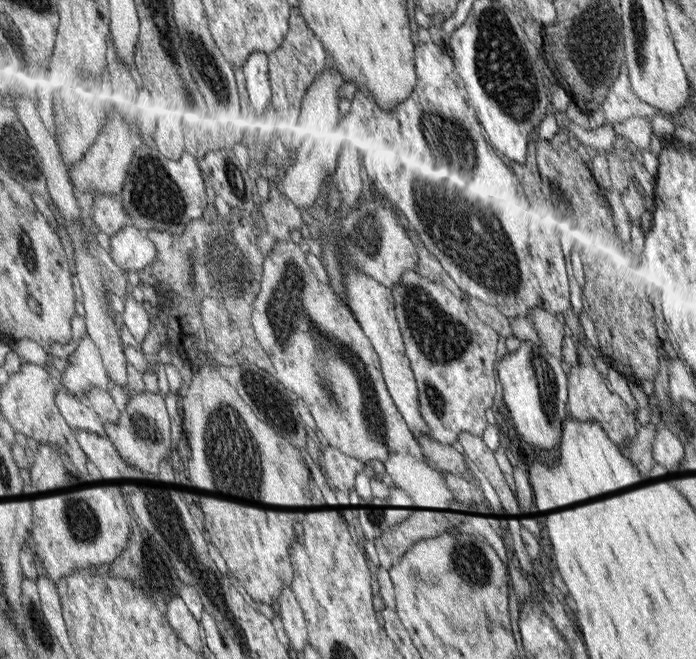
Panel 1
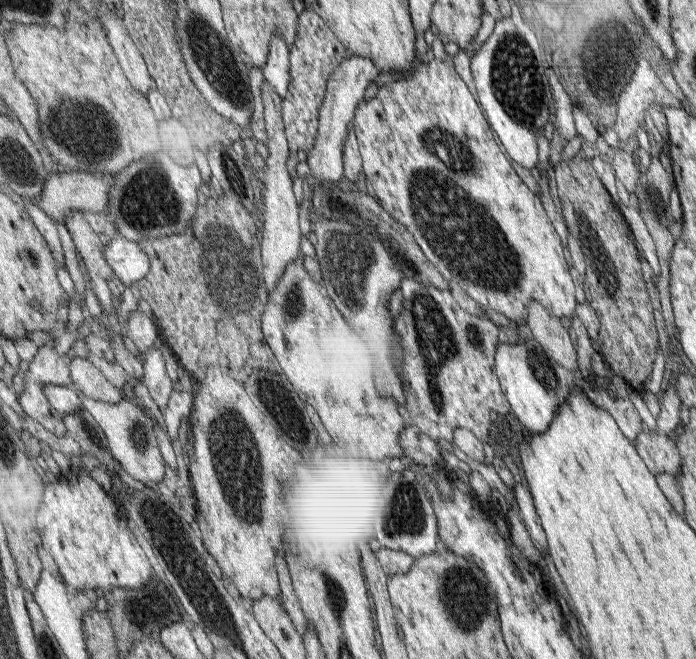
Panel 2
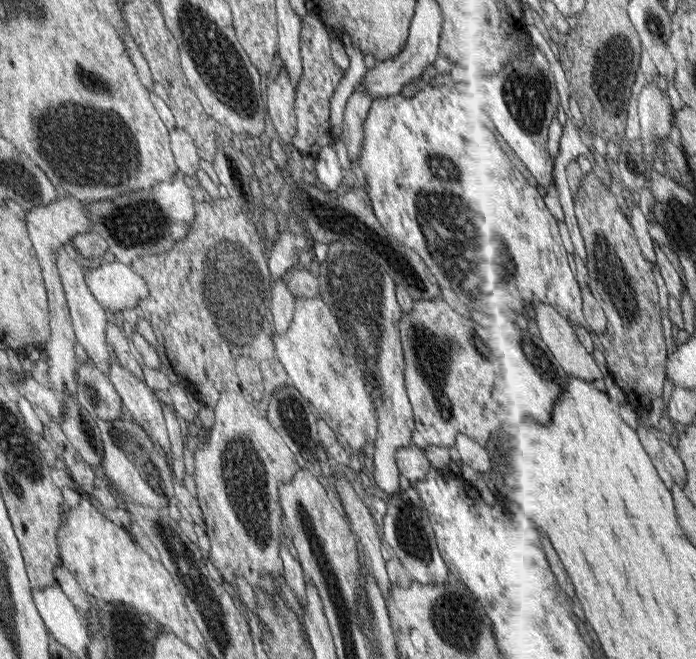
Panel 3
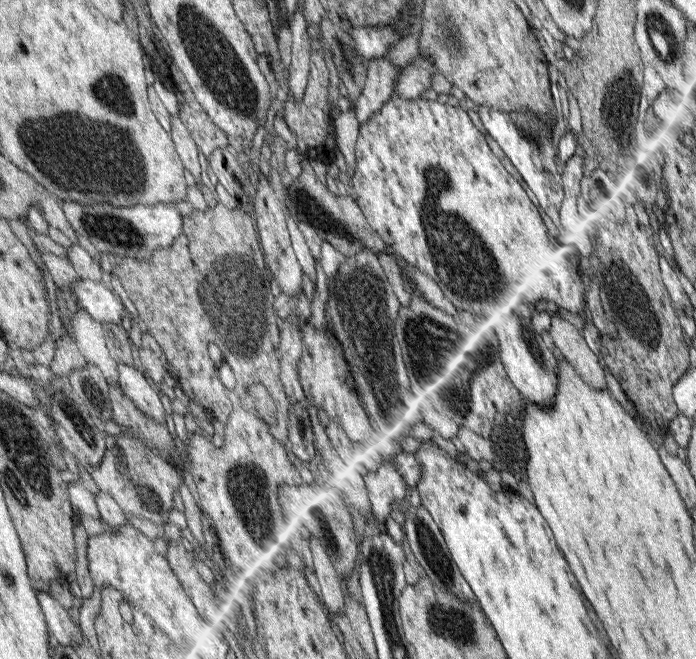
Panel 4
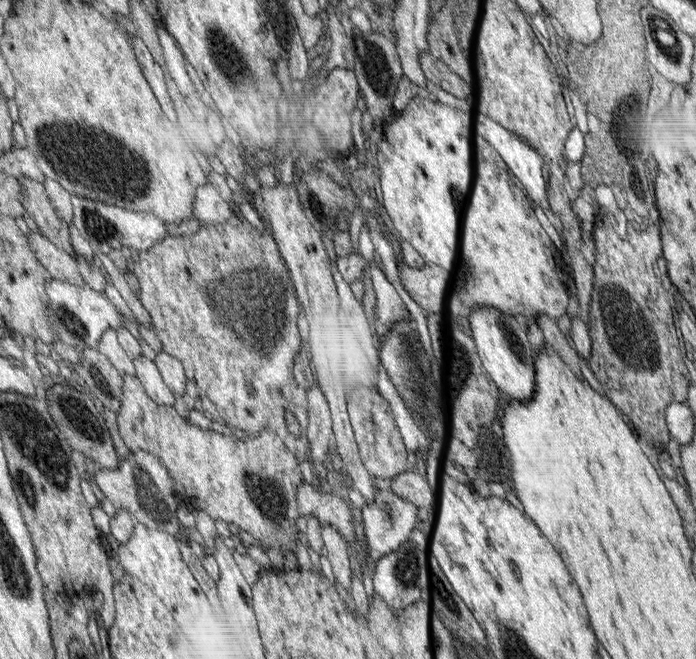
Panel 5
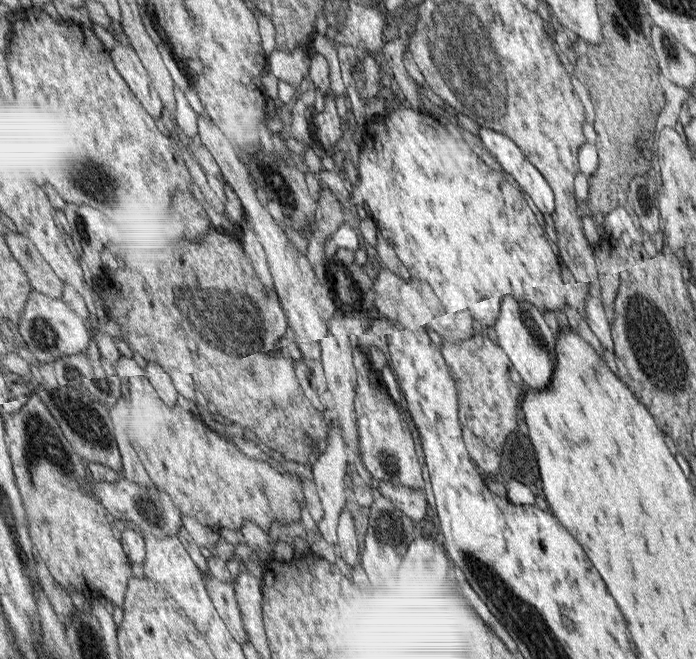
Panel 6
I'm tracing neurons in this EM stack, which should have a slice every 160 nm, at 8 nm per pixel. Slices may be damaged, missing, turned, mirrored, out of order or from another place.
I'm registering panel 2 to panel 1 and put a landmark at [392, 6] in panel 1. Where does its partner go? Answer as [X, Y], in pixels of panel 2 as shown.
[396, 5]

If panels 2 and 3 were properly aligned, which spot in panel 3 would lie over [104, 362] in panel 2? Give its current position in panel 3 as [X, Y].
[104, 368]

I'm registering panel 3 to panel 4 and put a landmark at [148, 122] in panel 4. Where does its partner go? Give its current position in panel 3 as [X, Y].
[152, 123]

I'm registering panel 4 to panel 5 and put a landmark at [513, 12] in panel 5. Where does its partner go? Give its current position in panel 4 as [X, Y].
[523, 18]

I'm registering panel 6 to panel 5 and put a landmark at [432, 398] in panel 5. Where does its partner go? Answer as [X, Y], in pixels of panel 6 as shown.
[426, 395]

